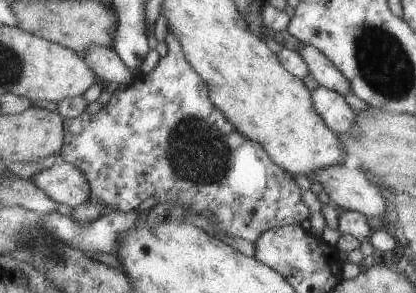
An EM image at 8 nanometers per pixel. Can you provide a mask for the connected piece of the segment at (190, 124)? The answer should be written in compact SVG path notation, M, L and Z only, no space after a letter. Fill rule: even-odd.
M168 32L166 44L169 48L167 55L159 60L156 68L146 75L138 74L137 79L129 87L125 87L122 92L116 91L111 96L110 101L98 113L83 113L78 118L65 119L66 144L61 150L59 161L74 164L74 166L78 166L83 170L91 186L89 202L92 204L104 204L113 210L125 213L142 209L149 204L169 202L171 210L167 213L168 219L196 225L222 240L226 235L230 235L233 237L242 237L255 243L267 230L300 223L302 220L310 218L312 212L310 212L310 208L302 200L302 193L304 191L298 186L298 182L294 180L293 174L278 167L260 142L256 142L256 140L251 140L250 138L246 138L244 134L240 134L236 126L226 117L226 114L220 108L216 107L212 96L210 96L208 82L190 64L190 60L186 58L186 52L182 48L182 40L174 32Z

